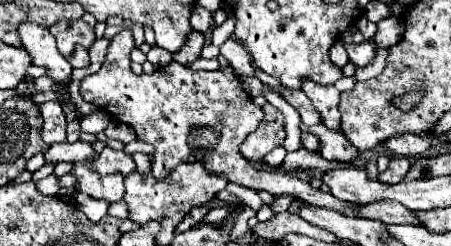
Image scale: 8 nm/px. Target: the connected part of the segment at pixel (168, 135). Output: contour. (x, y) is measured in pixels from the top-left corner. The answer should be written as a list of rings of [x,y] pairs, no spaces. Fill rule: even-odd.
[[[122,30],[110,40],[106,62],[96,74],[90,74],[80,84],[80,94],[86,102],[106,110],[116,120],[132,126],[138,140],[144,140],[156,148],[152,156],[152,174],[156,178],[166,178],[174,166],[180,162],[204,160],[206,168],[214,174],[222,174],[244,188],[266,190],[270,194],[294,194],[300,200],[324,206],[330,210],[356,208],[350,202],[342,202],[332,194],[322,190],[312,190],[312,186],[288,172],[280,170],[258,170],[240,154],[240,144],[246,134],[254,132],[264,118],[260,106],[242,90],[240,80],[232,66],[218,68],[216,72],[198,70],[192,72],[186,66],[172,62],[158,68],[154,74],[136,76],[130,72],[130,52],[134,48],[134,38],[128,30]]]

